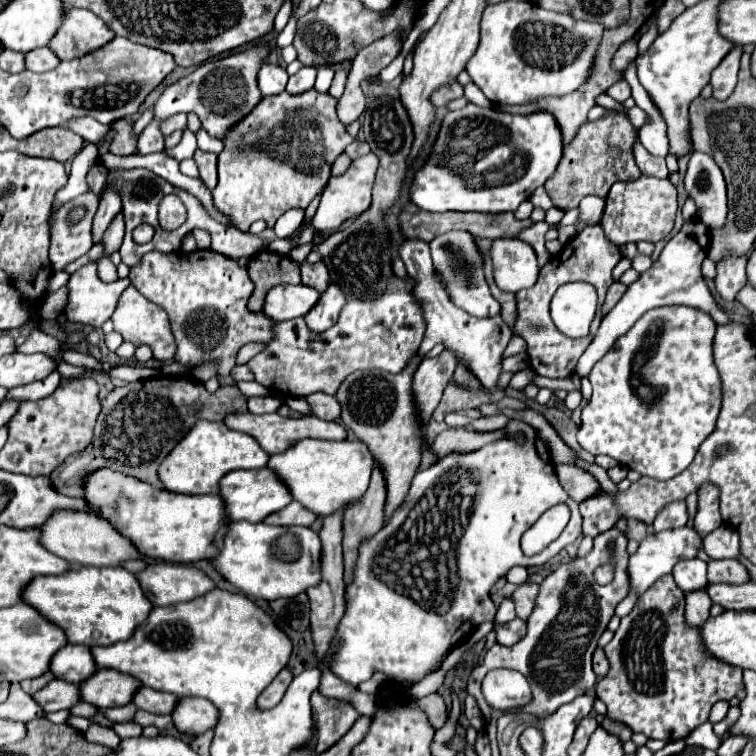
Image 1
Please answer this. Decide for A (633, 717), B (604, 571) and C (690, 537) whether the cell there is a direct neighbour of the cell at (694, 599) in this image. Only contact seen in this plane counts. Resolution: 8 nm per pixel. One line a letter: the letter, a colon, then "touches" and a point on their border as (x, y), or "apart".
A: touches (684, 616)
B: apart
C: apart

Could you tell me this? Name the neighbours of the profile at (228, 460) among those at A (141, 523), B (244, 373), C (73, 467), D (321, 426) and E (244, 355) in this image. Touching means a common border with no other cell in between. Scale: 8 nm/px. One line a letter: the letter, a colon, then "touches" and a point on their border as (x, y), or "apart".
A: touches (189, 494)
B: apart
C: touches (179, 441)
D: touches (249, 435)
E: apart

